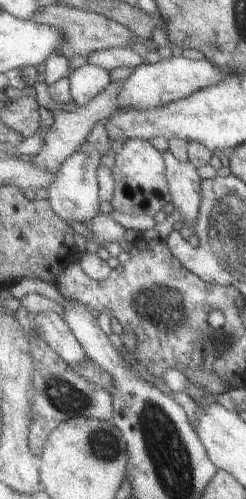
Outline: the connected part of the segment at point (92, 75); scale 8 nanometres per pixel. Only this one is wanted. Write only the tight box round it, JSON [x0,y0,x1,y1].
[67,64,110,105]

